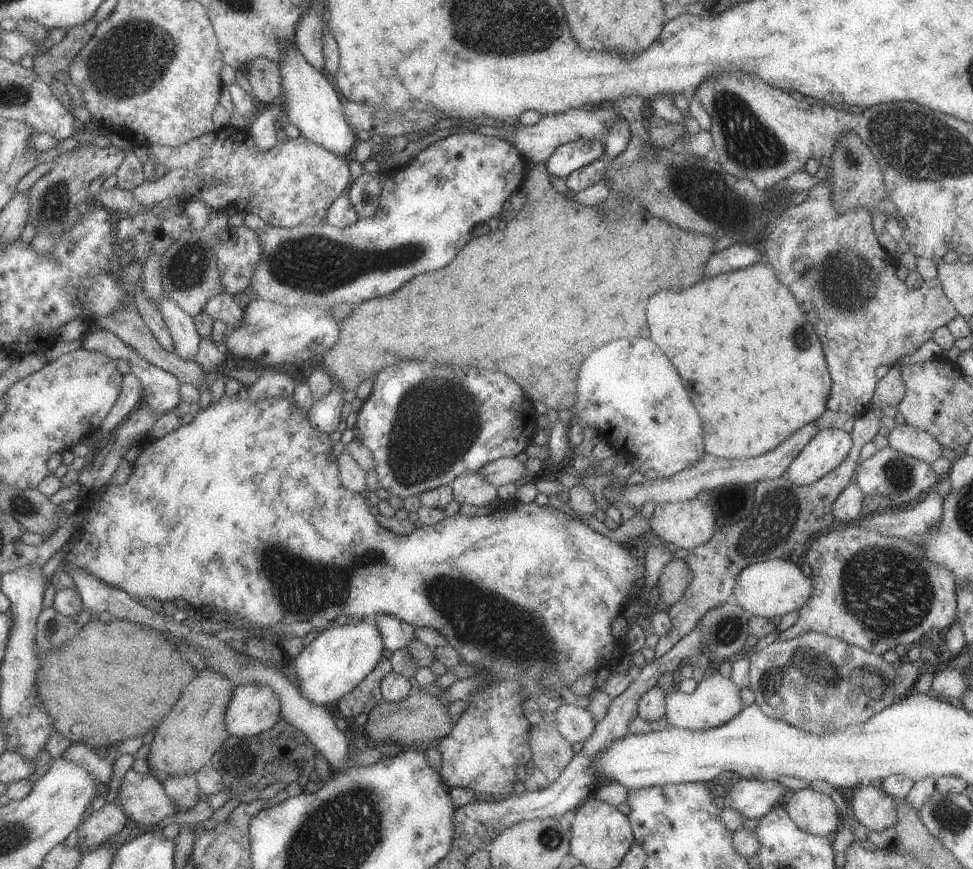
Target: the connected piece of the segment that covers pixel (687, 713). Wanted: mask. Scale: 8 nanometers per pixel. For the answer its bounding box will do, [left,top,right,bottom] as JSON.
[665,671,743,731]

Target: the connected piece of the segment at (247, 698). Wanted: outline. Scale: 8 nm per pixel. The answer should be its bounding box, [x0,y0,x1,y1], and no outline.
[222,685,279,737]

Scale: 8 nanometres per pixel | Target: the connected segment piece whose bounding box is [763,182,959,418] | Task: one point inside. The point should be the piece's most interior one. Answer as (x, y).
(845, 282)

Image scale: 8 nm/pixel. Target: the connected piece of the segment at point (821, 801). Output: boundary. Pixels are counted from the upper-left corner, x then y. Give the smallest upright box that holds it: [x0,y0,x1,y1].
[783,788,839,838]

